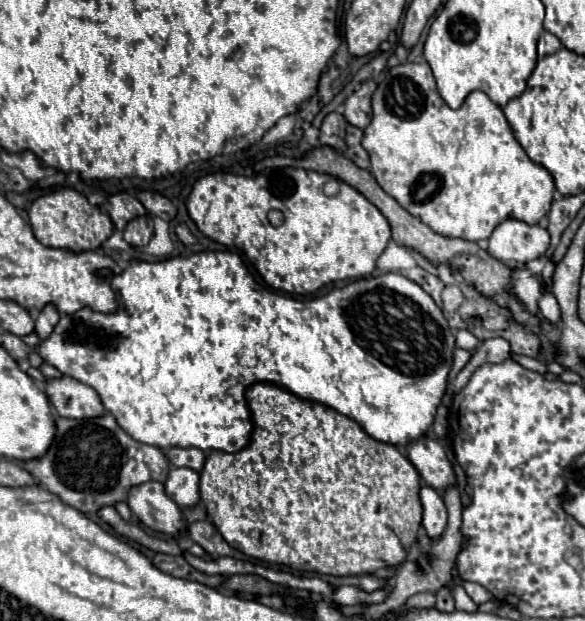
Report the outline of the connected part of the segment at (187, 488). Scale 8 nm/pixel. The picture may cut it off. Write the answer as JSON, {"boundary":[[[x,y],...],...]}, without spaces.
{"boundary":[[[172,468],[166,480],[166,494],[180,506],[196,506],[200,500],[200,474],[192,468]]]}

